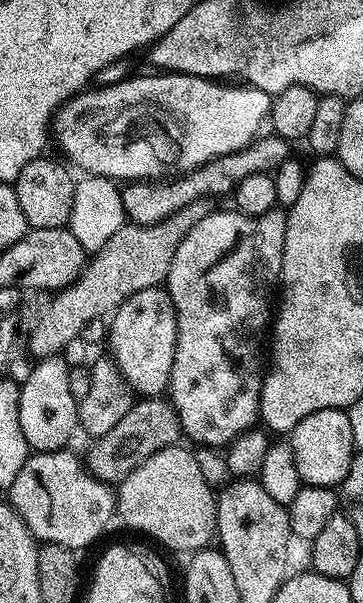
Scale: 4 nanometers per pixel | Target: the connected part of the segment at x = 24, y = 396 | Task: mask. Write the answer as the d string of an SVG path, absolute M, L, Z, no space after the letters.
M60 355L41 359L36 368L20 383L18 417L22 421L22 433L33 452L62 451L69 446L72 434L78 431L78 401L70 393L68 372L70 366Z

